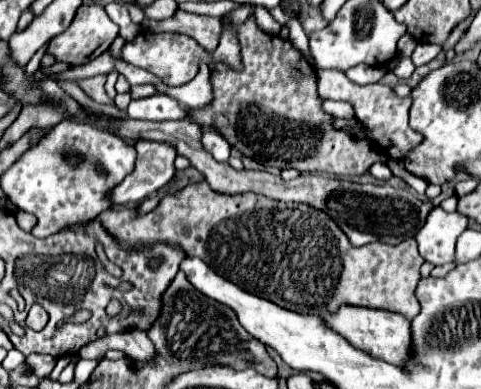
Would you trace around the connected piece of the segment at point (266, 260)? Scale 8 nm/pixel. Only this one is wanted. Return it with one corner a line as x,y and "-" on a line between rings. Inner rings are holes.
199,181
189,183
173,195
165,195
163,201
145,215
137,217
135,209
111,209
99,213
93,221
99,221
121,249
151,249
155,243
173,245
187,257
201,257
215,273
229,279
231,283
237,283
241,289
297,313
319,315
323,311
335,311
343,303
395,311
407,319
413,319
419,313
415,287
419,281
419,267
423,265
423,257
417,251
415,239
405,239
393,247
385,243
353,247
347,235
333,223
331,217
327,217
327,213
303,203
281,203
251,191
241,195
217,193
209,187
207,181
-
337,265
341,269
327,297
327,269
331,271

